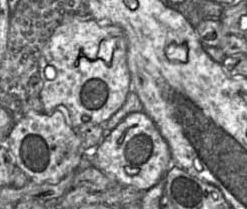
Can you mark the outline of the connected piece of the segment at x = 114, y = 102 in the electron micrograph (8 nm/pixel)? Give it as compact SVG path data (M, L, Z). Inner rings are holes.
M91 16L70 18L55 28L40 58L38 75L42 80L39 98L43 104L43 112L51 114L59 105L68 110L70 126L81 126L82 116L89 116L86 124L101 124L117 112L124 104L132 90L131 75L127 64L127 38L124 30L110 23L98 22Z

